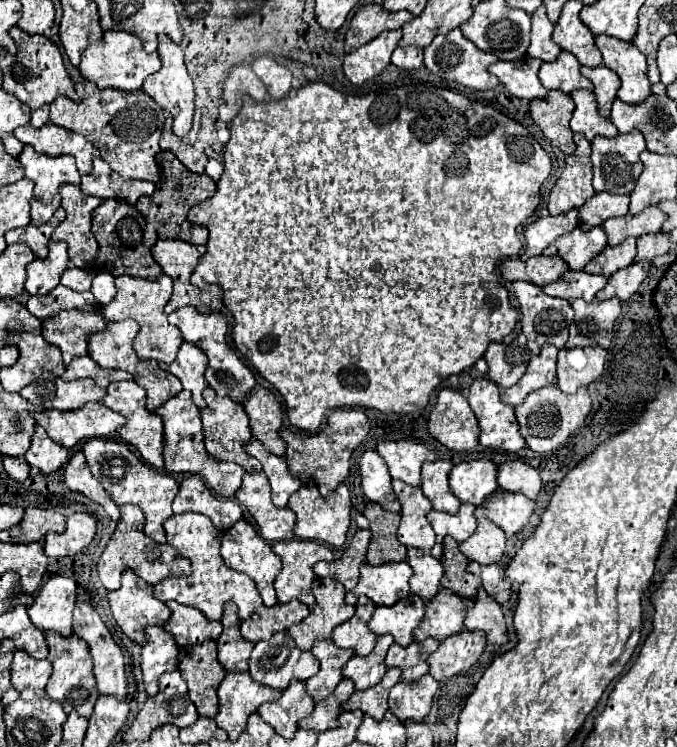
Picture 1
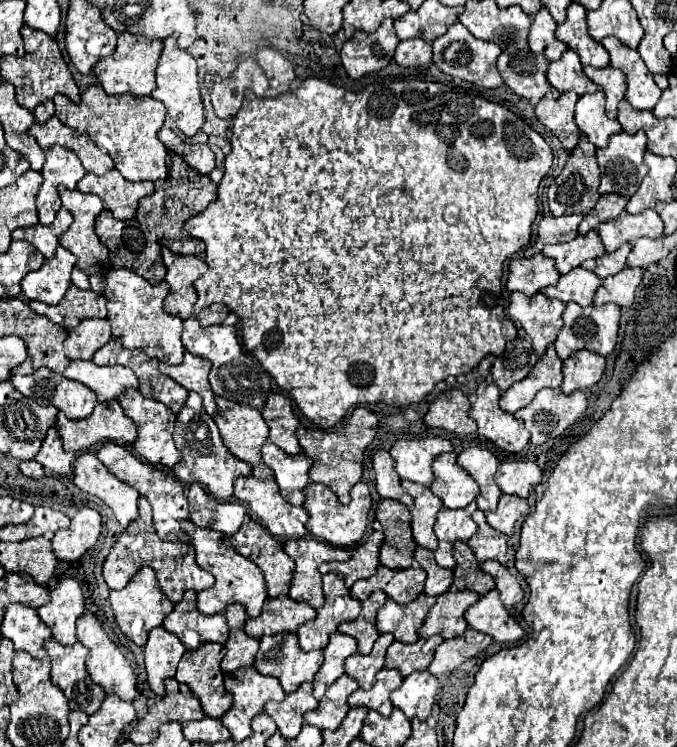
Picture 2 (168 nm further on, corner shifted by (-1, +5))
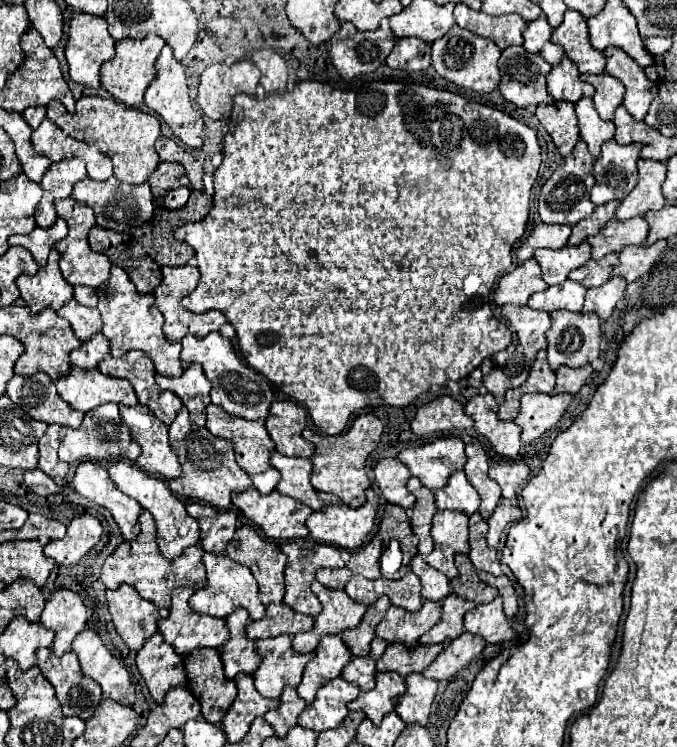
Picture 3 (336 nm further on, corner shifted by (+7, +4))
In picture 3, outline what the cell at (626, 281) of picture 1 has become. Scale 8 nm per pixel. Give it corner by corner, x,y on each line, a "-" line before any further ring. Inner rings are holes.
612,276
602,286
590,288
586,292
586,302
582,312
596,312
602,320
606,320
616,310
616,304
624,298
624,292
626,292
624,278

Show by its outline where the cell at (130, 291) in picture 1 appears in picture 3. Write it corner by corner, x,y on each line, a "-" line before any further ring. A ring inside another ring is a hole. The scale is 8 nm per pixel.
112,266
108,282
100,286
98,290
98,310
102,314
102,334
110,340
110,352
112,356
122,356
128,350
142,350
152,362
158,374
164,376
180,376
184,372
180,350
182,346
178,342
168,342
162,324
164,316
160,310
152,310
154,306
154,294
140,294
136,286
130,282
128,274
120,270
118,266

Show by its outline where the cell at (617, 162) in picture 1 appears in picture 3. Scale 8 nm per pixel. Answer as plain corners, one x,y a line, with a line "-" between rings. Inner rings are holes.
608,140
602,146
600,158
594,160
594,188
590,200
600,206
610,200
622,200
630,194
638,180
636,160
640,158
640,144
620,146
616,140

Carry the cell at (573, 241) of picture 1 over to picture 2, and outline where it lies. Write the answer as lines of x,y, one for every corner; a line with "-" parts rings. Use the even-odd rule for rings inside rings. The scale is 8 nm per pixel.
592,231
584,237
576,237
574,241
570,243
564,243
564,245
546,245
542,249
542,255
554,259
556,263
556,269
560,275
566,275
570,273
572,269
580,267
582,261
586,259
598,259
606,253
602,241
600,241
600,235
598,231

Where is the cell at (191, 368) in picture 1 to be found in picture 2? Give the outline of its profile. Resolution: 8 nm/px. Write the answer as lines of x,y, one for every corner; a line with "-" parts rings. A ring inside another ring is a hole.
184,353
184,361
176,367
160,363
160,373
174,379
186,391
196,391
204,401
204,411
208,415
216,415
216,401
214,401
214,393
212,393
210,383
208,383
210,367
212,367
210,361
204,361
196,355

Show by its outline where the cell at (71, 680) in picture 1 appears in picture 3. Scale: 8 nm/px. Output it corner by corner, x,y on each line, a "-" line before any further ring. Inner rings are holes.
40,648
38,650
38,668
40,672
44,674
44,678
54,686
56,690
56,698
60,700
62,704
62,712
64,716
78,716
82,720
88,720
92,718
96,706
100,704
102,700
102,694
100,694
100,686
96,682
92,682
92,678
84,676
82,670
80,670
80,662
76,658
74,652
68,652
64,656
54,656
50,648

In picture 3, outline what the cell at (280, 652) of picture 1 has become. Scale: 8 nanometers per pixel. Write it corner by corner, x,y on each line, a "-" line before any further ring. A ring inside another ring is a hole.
290,636
256,640
256,652
262,658
260,670
254,674
256,690
266,698
280,698
284,686
298,686
304,666
312,654
296,654

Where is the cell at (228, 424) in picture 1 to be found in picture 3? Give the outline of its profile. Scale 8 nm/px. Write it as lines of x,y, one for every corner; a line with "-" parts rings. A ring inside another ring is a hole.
208,404
206,408
206,428
218,436
218,438
224,438
224,440
230,440
232,446
234,446
234,454
236,454
236,462
242,470
248,472
248,476
252,478
252,484
254,488
258,488
262,494
268,494
276,488
278,480
280,480
280,474
268,464
268,458
274,450
274,444
264,428
264,422
248,422
246,418
236,418
232,414
224,414
224,410
216,404

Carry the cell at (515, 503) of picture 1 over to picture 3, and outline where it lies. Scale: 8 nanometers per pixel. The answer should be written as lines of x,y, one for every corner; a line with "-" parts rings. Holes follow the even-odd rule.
500,498
500,502
498,502
498,506
496,506
496,510
494,510
494,514
486,520
486,522
488,522
488,534
486,534
488,546
496,548
498,542
500,542
502,530
504,530
508,524
512,524
512,522
516,522
516,520
520,520
520,518
522,518
522,510
520,510
518,506
512,506
506,498

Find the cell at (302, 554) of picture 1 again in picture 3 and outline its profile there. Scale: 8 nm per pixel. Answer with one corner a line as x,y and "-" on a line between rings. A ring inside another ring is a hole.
302,538
302,540
292,540
292,542
286,542
282,544
280,548
286,558
288,558
288,564
286,564
286,596
284,596
284,604
288,604
292,610
296,612
302,612
302,614
310,614
310,616
318,616
322,606
318,602
318,598
314,596
314,592
310,590
310,582
314,580
314,572
320,568
320,566
344,566
344,558
342,558
342,552
330,544
320,544
312,538

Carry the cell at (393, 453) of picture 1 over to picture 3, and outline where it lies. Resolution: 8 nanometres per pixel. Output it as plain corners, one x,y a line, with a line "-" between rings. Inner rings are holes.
454,436
438,438
430,444
402,450
396,460
400,460
412,476
420,478
422,486
438,490
446,484
452,472
464,468
464,442

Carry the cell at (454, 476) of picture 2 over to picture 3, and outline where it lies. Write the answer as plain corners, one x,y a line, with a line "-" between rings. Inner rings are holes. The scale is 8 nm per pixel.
456,470
452,478
448,478
446,486
436,490
436,506
440,510
464,510
468,516
472,516
478,510
480,496
476,494
474,486
466,480
462,470

